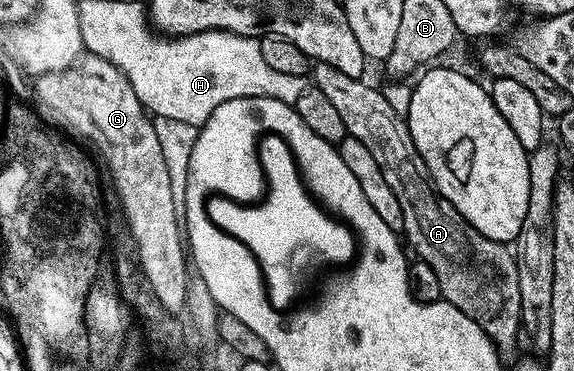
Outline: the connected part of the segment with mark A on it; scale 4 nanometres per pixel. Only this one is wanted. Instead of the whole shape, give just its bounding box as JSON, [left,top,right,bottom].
[311,63,523,355]

